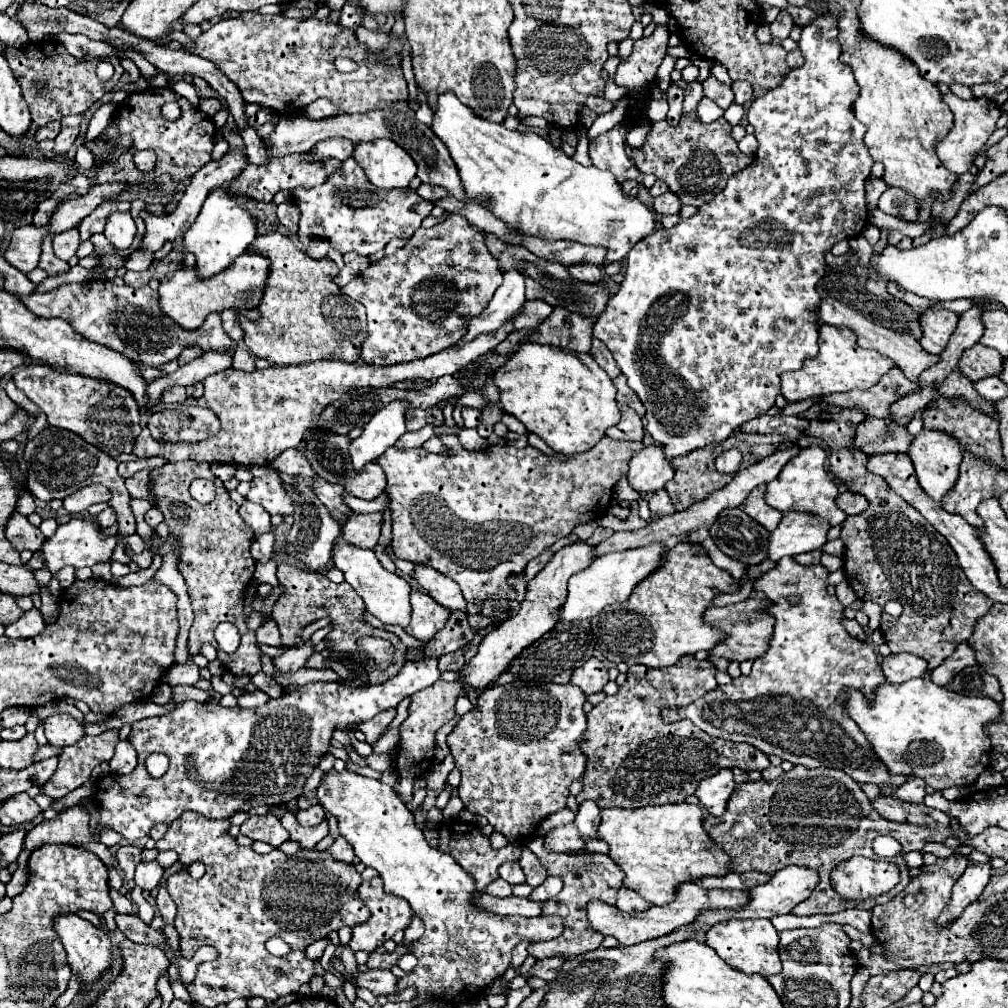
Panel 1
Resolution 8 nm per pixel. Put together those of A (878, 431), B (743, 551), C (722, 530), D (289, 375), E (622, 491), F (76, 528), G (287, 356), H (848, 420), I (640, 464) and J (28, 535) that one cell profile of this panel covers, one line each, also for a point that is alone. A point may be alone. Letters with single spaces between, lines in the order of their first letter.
A
B C
D
E
F
G
H
I
J

